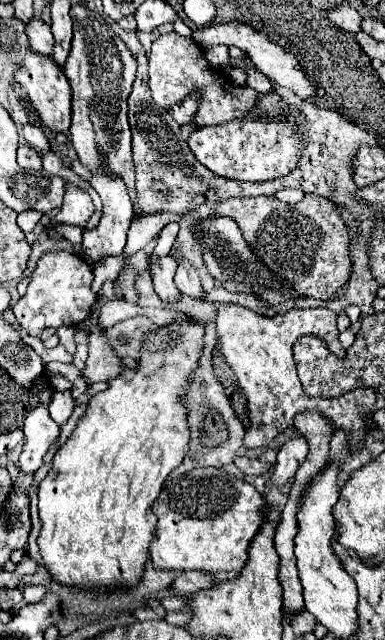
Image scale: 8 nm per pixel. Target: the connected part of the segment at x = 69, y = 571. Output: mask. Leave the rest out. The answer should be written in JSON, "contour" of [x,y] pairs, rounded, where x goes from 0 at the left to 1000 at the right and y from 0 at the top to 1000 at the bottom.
{"contour":[[[481,491],[481,497],[465,497],[449,506],[418,509],[408,516],[377,519],[371,522],[371,541],[361,547],[361,563],[356,563],[356,575],[319,575],[319,581],[304,591],[288,591],[278,600],[278,606],[268,613],[252,613],[231,622],[226,641],[221,647],[205,653],[190,678],[174,684],[174,691],[153,700],[153,706],[143,709],[138,719],[138,731],[127,738],[127,744],[106,753],[101,759],[101,809],[106,809],[106,834],[96,841],[101,850],[101,863],[112,869],[112,881],[132,900],[138,909],[158,913],[158,916],[179,916],[179,919],[205,919],[205,922],[231,922],[231,925],[304,925],[304,922],[340,922],[356,919],[366,913],[371,903],[371,891],[377,881],[387,875],[387,856],[392,856],[392,844],[403,838],[403,825],[408,825],[408,809],[392,806],[392,788],[397,781],[413,775],[413,766],[429,753],[429,747],[481,719],[486,706],[491,706],[491,691],[496,691],[496,669],[491,669],[491,638],[481,628],[481,616],[501,597],[506,578],[517,575],[517,559],[527,553],[532,544],[532,506],[491,491]]]}

